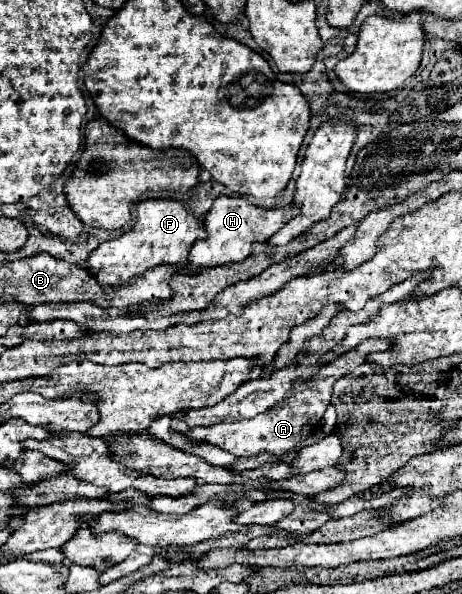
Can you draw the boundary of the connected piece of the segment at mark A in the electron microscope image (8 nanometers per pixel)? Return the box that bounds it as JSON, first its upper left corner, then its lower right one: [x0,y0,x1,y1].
[171,339,389,460]

